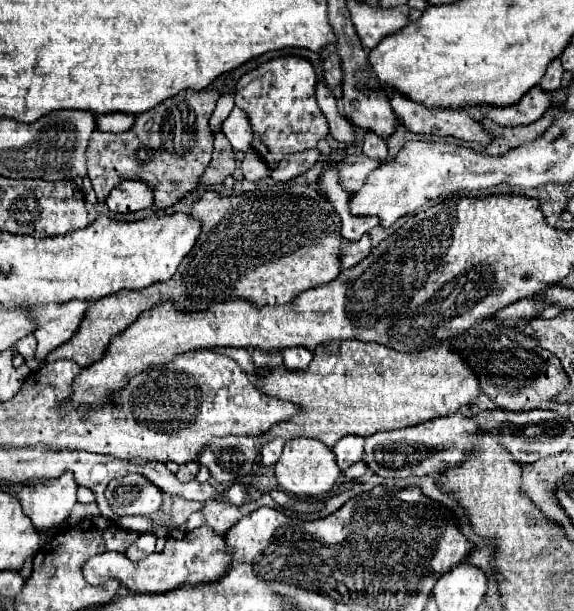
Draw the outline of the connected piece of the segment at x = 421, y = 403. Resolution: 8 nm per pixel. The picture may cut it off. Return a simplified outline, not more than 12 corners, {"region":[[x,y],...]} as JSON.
{"region":[[326,343],[260,389],[304,413],[262,443],[404,429],[472,405],[450,343]]}

